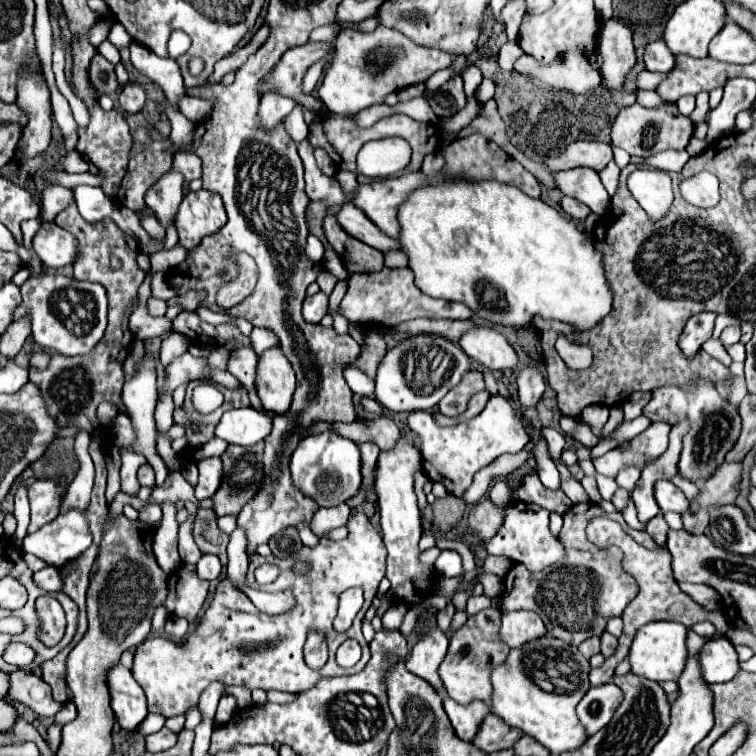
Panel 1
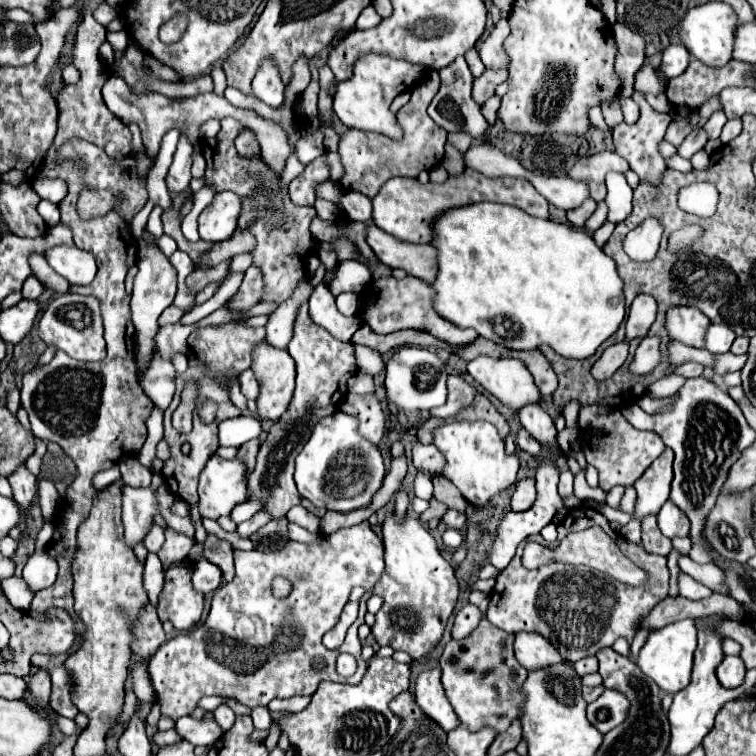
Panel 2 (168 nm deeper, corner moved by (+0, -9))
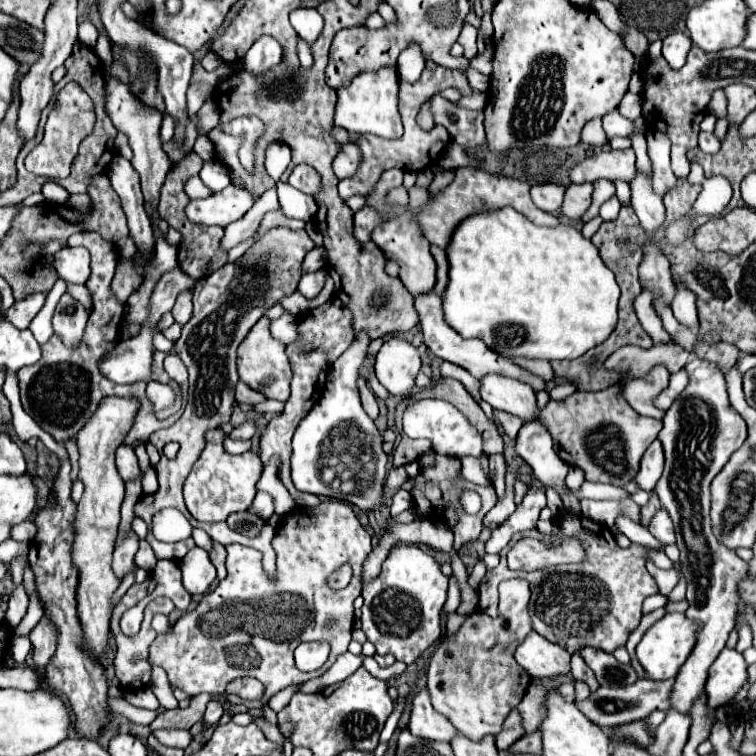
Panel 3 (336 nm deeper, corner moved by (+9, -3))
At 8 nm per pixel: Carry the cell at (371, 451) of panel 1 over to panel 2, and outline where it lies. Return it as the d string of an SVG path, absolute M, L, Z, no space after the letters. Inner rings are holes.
M347 394L347 398L341 402L341 408L345 408L345 412L355 414L359 418L361 434L367 440L373 440L375 444L381 442L385 434L387 416L375 394L363 394L363 396Z

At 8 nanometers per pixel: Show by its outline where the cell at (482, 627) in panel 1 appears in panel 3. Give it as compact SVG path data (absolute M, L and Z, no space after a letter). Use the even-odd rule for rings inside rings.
M506 580L499 585L498 591L498 618L488 618L484 612L466 616L456 634L444 636L438 642L428 666L432 706L470 740L480 740L486 734L496 736L510 710L520 704L532 680L514 660L514 650L528 636L528 632L532 632L532 622L528 616L528 582Z

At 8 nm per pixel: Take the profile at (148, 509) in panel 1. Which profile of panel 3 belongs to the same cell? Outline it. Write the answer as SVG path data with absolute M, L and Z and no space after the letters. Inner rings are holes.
M140 540L140 548L138 548L138 552L136 552L136 566L138 568L144 568L144 570L148 570L148 572L152 572L152 566L156 566L156 556L154 556L154 552L152 552L152 548L150 548L150 544L146 542L146 540Z

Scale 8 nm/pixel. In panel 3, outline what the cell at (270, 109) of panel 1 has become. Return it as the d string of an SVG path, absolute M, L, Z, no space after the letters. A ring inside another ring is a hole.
M262 36L252 44L248 54L244 56L242 70L252 74L254 78L260 78L262 74L278 66L278 62L282 62L280 44L272 36Z

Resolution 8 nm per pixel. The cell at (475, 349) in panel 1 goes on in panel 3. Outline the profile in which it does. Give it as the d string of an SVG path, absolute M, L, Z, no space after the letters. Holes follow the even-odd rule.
M486 374L480 380L480 396L494 408L520 416L522 420L536 418L536 392L526 382L516 378Z

